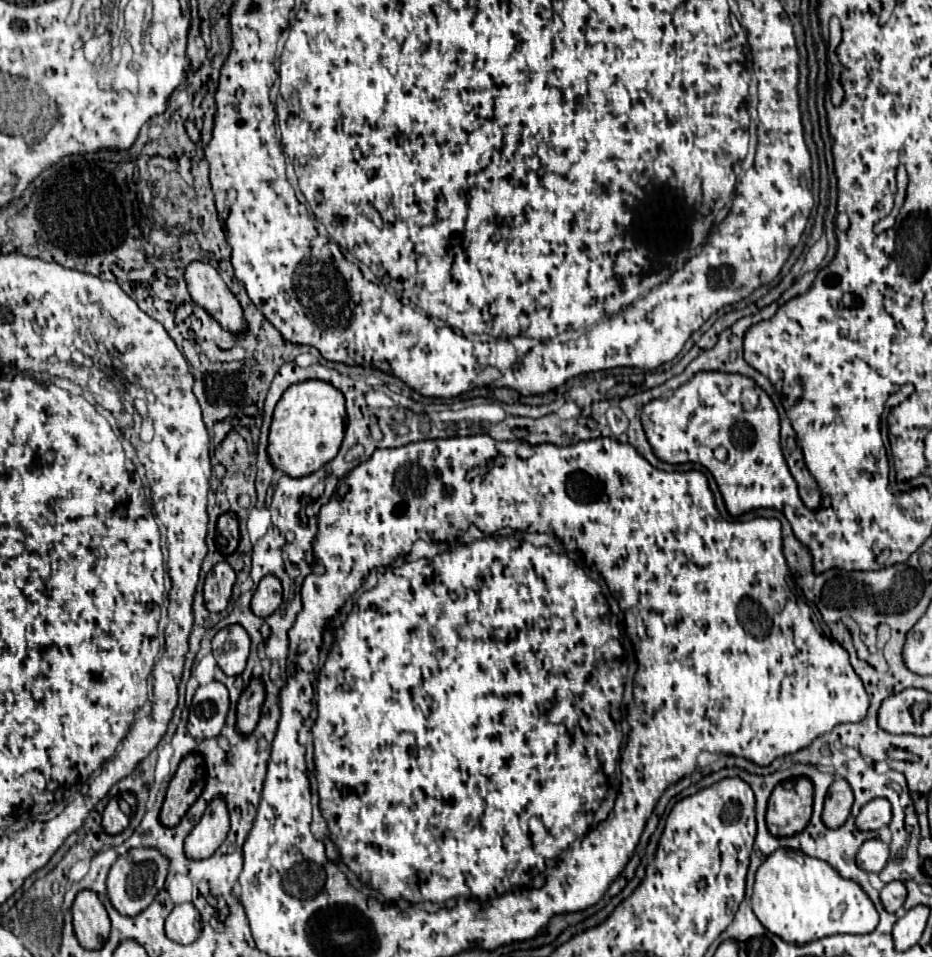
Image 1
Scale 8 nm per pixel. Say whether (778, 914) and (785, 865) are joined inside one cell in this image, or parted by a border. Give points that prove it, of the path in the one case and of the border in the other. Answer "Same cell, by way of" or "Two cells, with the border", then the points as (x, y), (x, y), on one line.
Same cell, by way of (780, 903)

